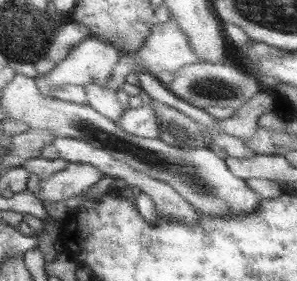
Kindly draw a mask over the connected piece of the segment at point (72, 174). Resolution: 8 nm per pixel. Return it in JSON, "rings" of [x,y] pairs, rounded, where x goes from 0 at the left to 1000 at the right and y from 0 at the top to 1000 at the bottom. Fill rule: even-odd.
{"rings":[[[236,577],[232,591],[172,630],[135,641],[135,680],[118,701],[138,719],[172,719],[202,740],[205,722],[236,701],[273,698],[300,680],[320,651],[333,651],[354,616],[320,587],[286,577]]]}

